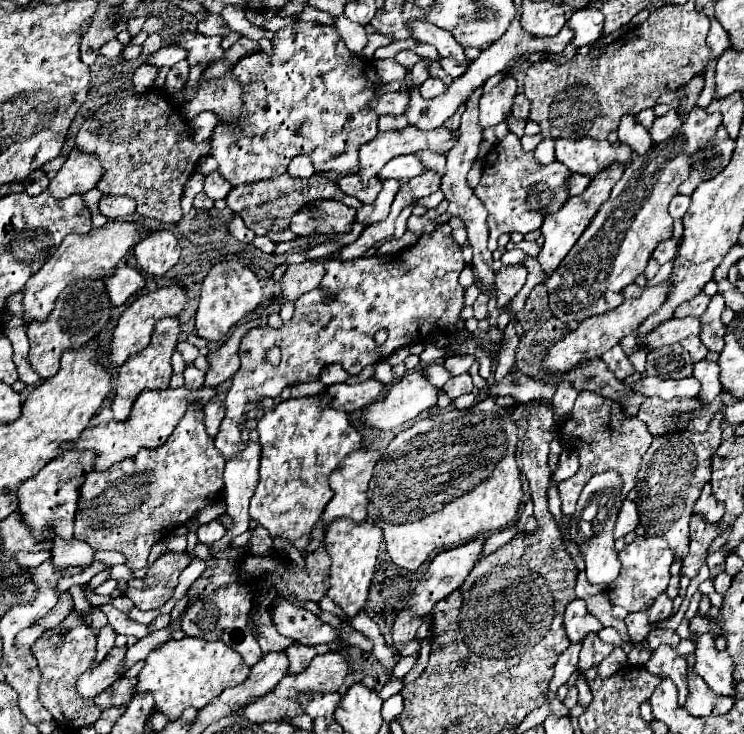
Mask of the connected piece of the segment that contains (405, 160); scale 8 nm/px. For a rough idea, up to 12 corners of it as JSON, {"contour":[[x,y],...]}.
{"contour":[[392,158],[378,178],[410,180],[426,172],[420,158]]}

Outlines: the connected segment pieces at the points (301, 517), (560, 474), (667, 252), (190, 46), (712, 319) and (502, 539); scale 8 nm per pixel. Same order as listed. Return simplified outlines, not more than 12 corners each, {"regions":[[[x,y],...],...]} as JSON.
{"regions":[[[330,398],[258,422],[250,518],[306,550],[362,432]],[[578,450],[560,456],[554,480],[566,480],[580,468]],[[670,238],[654,248],[652,258],[666,264],[676,256],[678,240]],[[198,32],[174,36],[188,50],[190,66],[216,62],[224,54],[220,36]],[[714,294],[702,322],[700,340],[708,350],[724,348],[720,320],[724,298]],[[516,524],[486,540],[486,554],[506,544],[518,532]]]}

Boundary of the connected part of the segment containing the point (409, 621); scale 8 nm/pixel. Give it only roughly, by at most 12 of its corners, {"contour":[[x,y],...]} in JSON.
{"contour":[[402,610],[392,628],[394,648],[414,640],[422,618]]}

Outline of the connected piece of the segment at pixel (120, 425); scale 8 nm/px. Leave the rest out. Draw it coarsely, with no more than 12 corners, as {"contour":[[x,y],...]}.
{"contour":[[216,388],[144,390],[124,422],[86,428],[66,450],[96,450],[94,470],[162,446]]}

